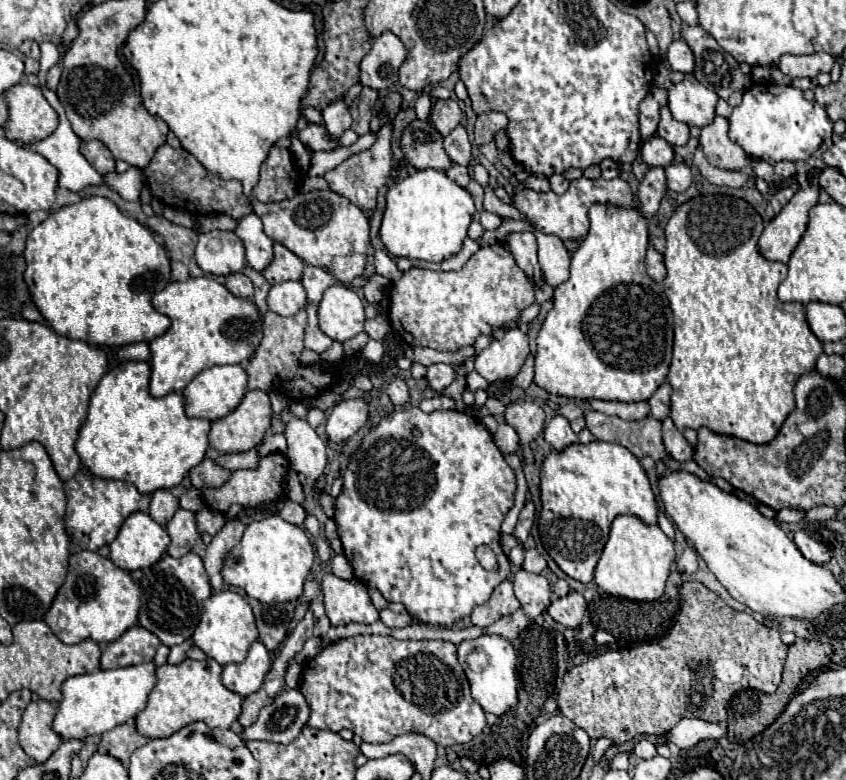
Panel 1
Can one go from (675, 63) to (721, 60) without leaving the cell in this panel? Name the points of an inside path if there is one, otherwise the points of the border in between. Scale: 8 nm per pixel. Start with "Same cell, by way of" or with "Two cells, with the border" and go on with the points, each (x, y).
Two cells, with the border (679, 38), (684, 40), (684, 42), (686, 42), (686, 44), (688, 44), (688, 46), (692, 49), (695, 60), (693, 73)

